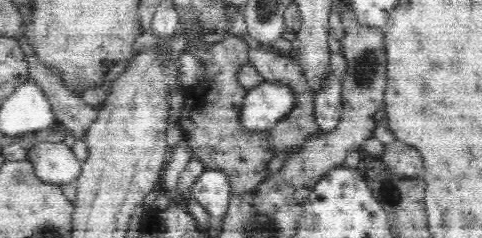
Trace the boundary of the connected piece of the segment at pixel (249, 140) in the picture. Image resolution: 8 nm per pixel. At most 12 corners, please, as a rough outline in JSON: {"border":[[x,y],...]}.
{"border":[[252,44],[191,49],[206,76],[178,114],[206,170],[244,196],[268,175],[269,129],[244,128]]}

